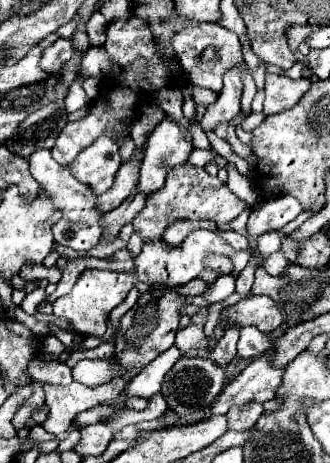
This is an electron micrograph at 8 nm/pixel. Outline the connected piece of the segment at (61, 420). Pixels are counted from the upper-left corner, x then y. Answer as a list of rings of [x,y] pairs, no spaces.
[[[130,368],[128,372],[124,372],[122,376],[100,384],[96,388],[88,388],[82,386],[80,382],[72,382],[70,386],[44,386],[46,390],[46,406],[50,410],[48,418],[44,420],[42,428],[54,436],[62,434],[68,424],[74,420],[76,414],[80,414],[82,410],[90,410],[100,402],[106,400],[114,400],[126,386],[128,380],[132,380],[140,370],[138,368]]]

